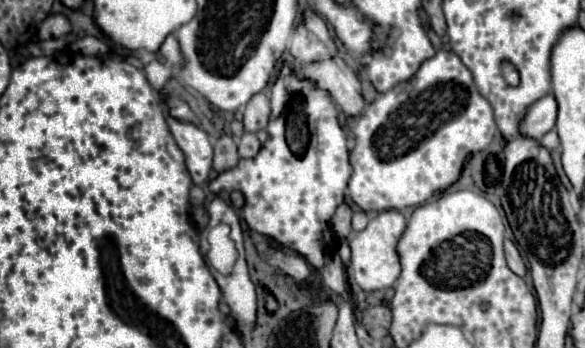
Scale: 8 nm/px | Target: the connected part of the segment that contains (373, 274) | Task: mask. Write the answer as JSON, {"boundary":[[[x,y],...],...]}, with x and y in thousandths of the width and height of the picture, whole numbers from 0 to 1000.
{"boundary":[[[653,606],[646,612],[626,658],[619,658],[609,681],[595,687],[602,744],[598,744],[598,779],[605,807],[629,842],[629,836],[653,836],[663,830],[684,790],[684,750],[677,727],[677,698],[684,675],[694,658],[694,629],[684,606]]]}

